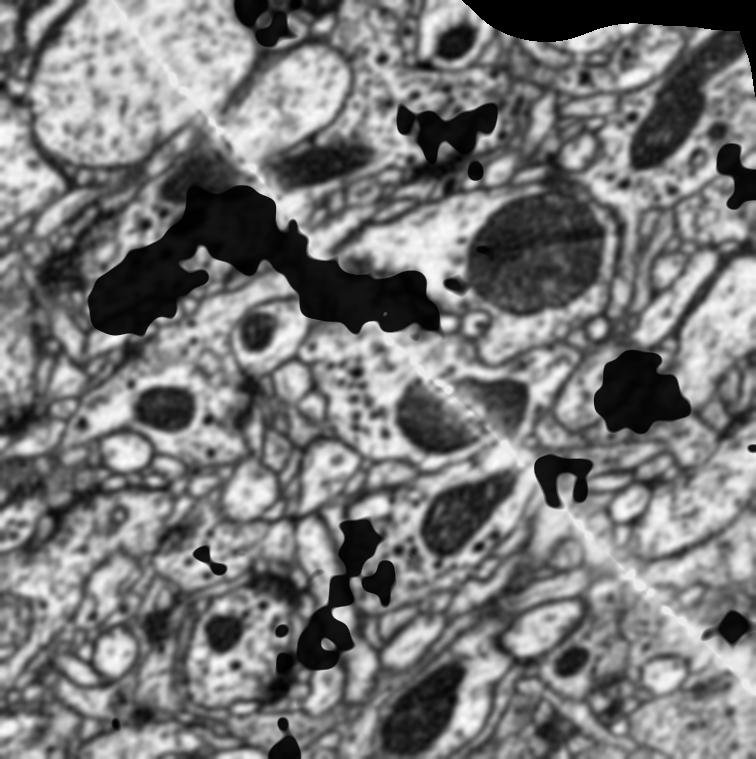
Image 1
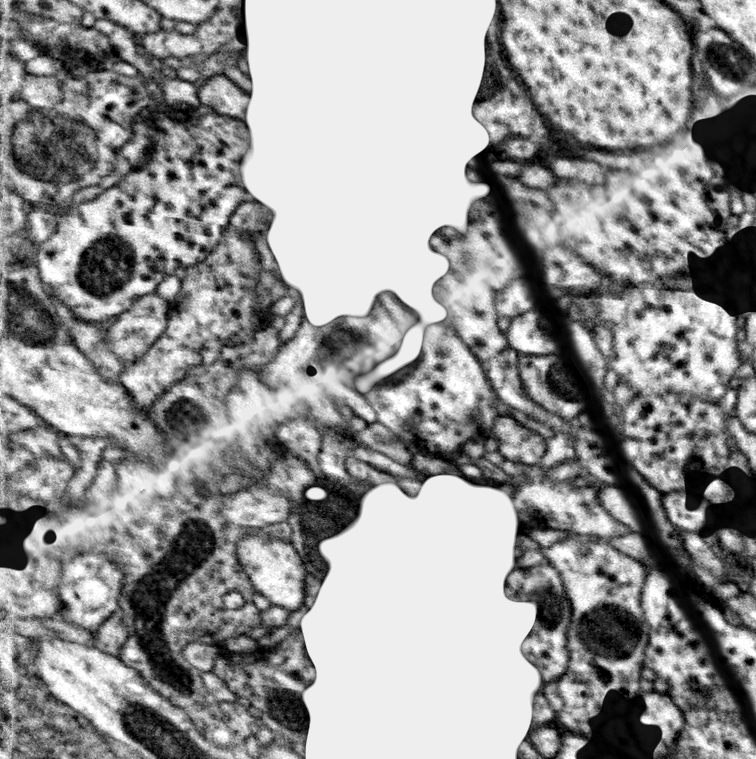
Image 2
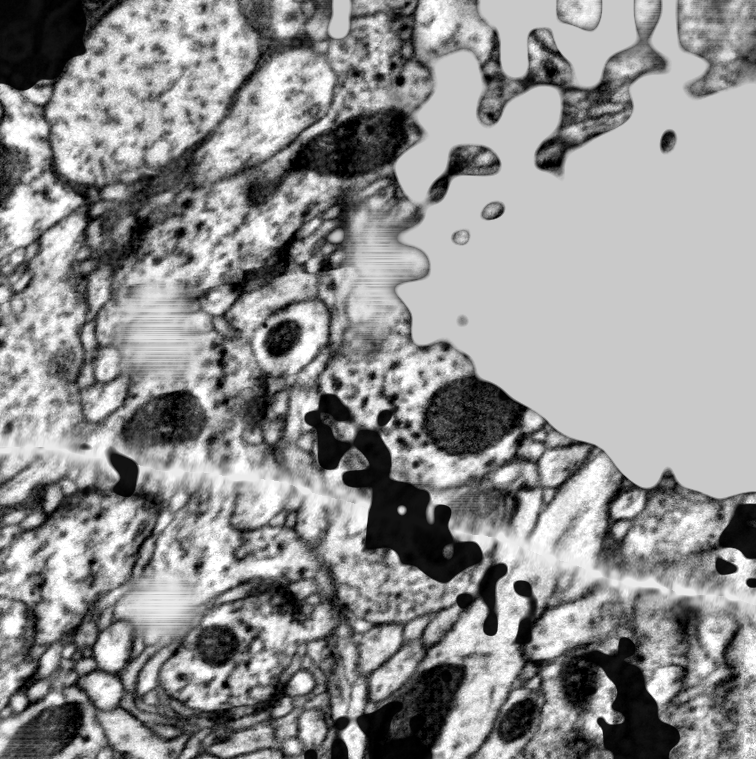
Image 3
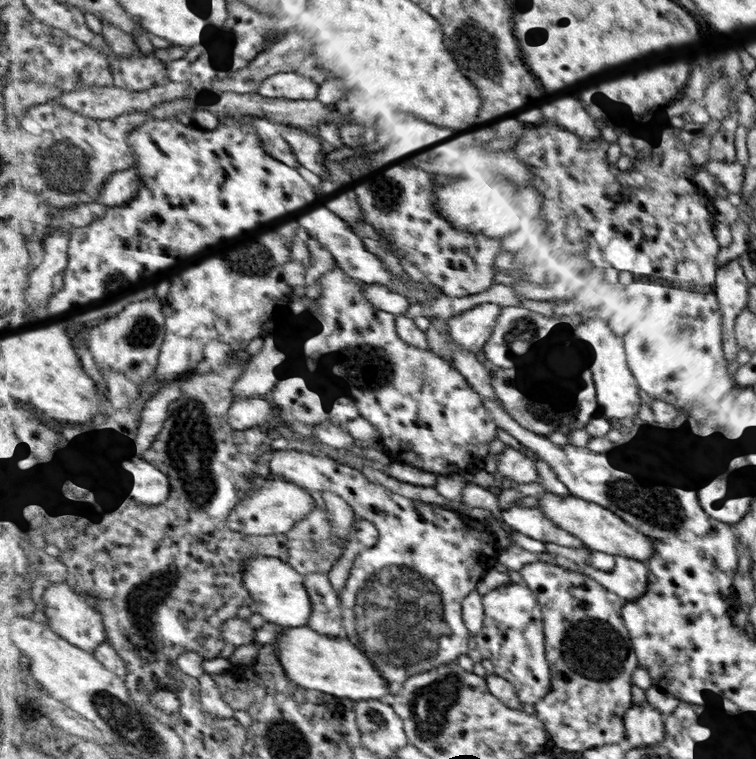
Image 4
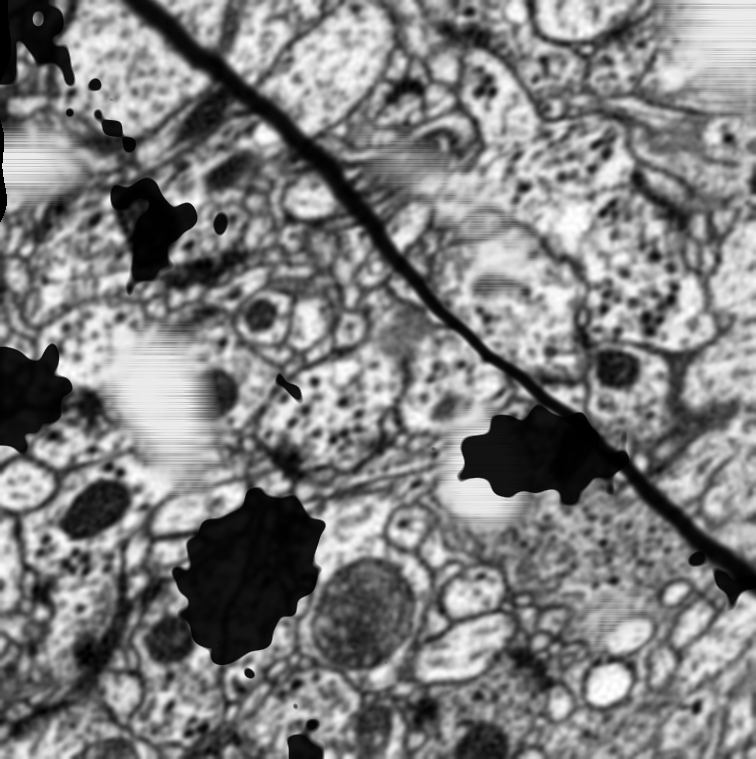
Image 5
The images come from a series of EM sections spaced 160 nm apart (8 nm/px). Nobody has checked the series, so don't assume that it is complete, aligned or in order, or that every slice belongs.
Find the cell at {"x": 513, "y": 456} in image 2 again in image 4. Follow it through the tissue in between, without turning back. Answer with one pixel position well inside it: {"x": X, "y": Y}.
{"x": 513, "y": 462}

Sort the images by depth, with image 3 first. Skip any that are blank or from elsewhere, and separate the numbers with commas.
3, 1, 5, 4, 2

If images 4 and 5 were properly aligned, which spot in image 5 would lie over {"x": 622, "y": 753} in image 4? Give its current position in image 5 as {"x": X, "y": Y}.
{"x": 144, "y": 742}

